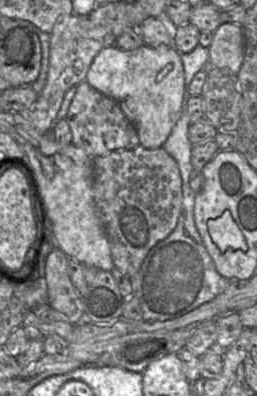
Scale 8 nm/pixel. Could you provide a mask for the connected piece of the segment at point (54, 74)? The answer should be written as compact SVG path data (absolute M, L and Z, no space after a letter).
M61 16L50 37L46 84L32 108L19 113L27 117L40 133L50 132L66 92L86 79L95 57L102 49L114 46L115 42L116 38L110 27L95 26L85 16Z

